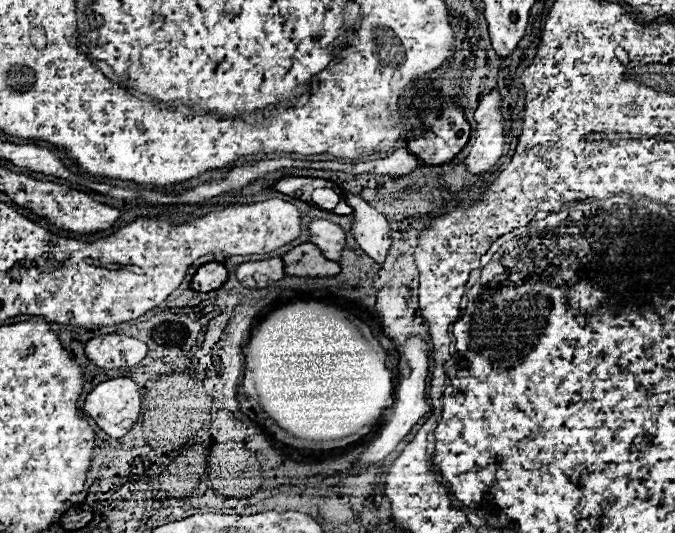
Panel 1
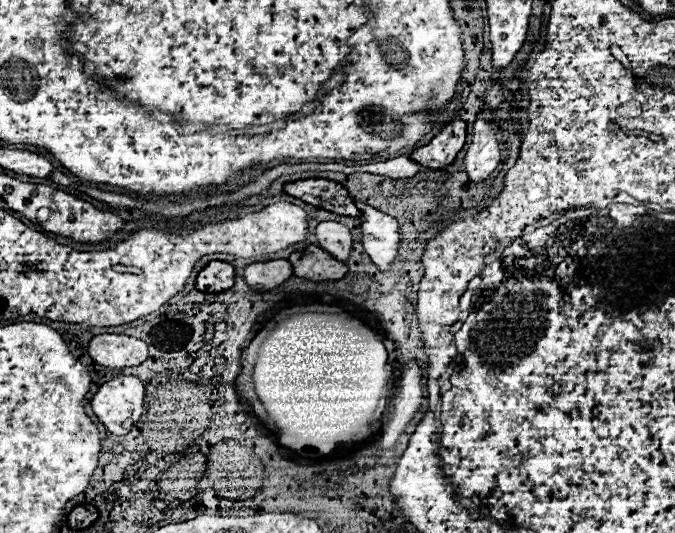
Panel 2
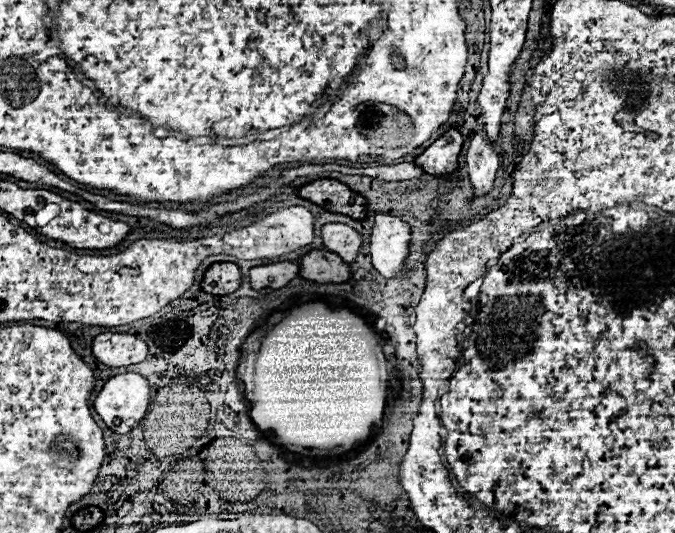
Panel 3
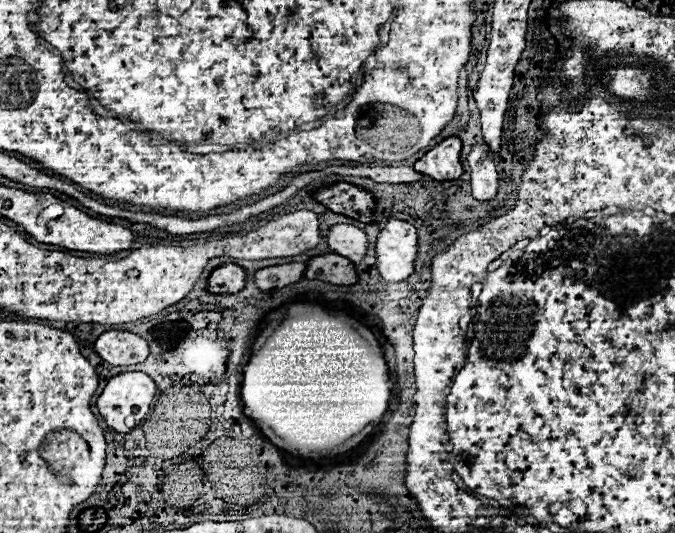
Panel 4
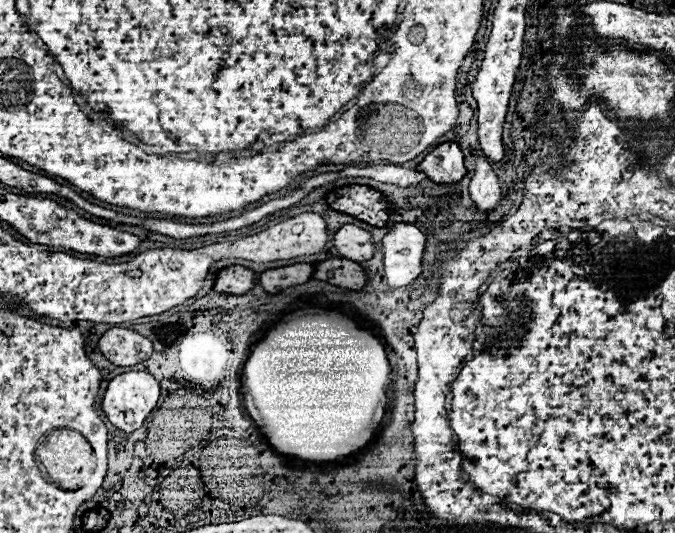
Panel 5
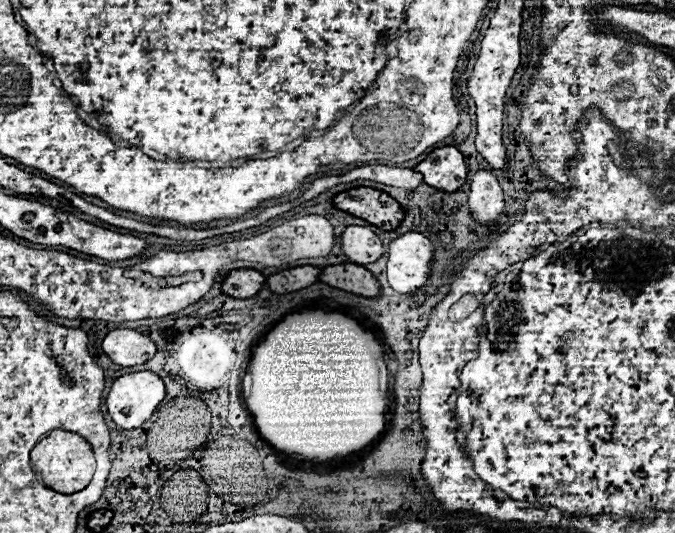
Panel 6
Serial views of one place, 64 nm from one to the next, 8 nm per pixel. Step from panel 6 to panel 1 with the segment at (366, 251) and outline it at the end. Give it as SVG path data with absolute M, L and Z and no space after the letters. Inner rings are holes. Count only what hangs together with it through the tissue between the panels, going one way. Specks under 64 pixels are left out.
M314 220L310 222L310 236L310 242L314 242L324 252L324 256L330 260L340 260L346 246L346 232L338 224L328 220Z

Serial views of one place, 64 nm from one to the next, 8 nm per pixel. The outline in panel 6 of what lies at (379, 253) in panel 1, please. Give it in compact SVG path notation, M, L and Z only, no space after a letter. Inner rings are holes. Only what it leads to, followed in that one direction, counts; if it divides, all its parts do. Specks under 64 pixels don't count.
M406 232L392 240L388 250L386 274L390 286L400 294L414 294L430 278L432 242L420 232Z

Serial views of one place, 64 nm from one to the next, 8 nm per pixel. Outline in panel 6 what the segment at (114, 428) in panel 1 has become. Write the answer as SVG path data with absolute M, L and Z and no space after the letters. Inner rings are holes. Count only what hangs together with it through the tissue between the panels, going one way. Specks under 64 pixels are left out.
M150 370L132 372L116 378L106 398L112 420L126 428L138 428L158 410L166 396L162 378Z

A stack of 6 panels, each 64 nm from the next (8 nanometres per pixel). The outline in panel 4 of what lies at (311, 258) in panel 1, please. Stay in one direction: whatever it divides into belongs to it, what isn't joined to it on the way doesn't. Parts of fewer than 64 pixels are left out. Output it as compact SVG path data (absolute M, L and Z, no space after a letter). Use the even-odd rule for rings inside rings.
M324 254L308 262L306 278L340 284L340 286L352 286L358 282L358 272L354 262L350 262L348 258L338 254Z

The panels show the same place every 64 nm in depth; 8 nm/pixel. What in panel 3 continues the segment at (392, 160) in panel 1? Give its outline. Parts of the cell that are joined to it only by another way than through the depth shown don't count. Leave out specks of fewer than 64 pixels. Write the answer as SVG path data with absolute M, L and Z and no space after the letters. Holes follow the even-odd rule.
M400 162L394 166L368 166L368 168L348 168L348 166L340 166L342 174L358 174L358 176L370 176L370 178L378 178L384 182L404 182L404 180L412 180L412 178L420 178L424 172L422 168L416 168L416 164L410 162Z

